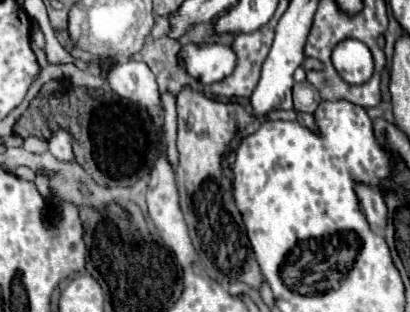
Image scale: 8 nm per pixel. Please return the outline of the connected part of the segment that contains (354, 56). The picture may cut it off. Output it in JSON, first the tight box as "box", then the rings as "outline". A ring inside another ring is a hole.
{"box":[332,40,374,84],"outline":[[[344,40],[332,52],[332,62],[338,74],[348,84],[362,84],[372,76],[374,62],[370,50],[358,40]]]}

